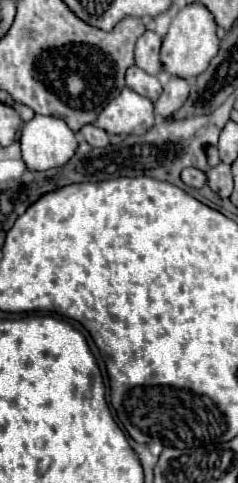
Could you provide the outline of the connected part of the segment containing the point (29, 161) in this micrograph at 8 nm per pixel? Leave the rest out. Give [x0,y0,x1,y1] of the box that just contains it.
[21,114,79,170]

